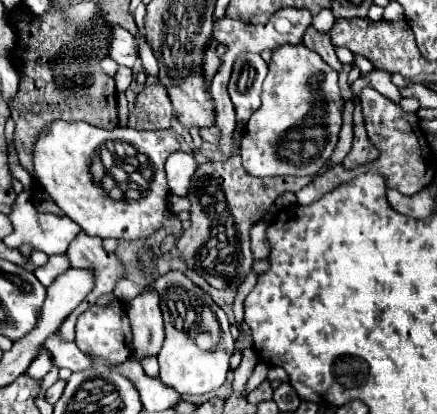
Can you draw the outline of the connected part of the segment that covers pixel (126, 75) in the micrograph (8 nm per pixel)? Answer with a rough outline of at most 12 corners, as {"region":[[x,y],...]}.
{"region":[[118,66],[114,82],[124,92],[132,82],[132,70]]}

